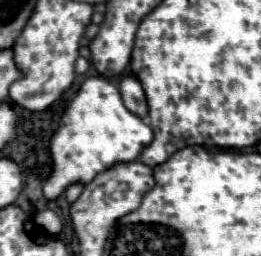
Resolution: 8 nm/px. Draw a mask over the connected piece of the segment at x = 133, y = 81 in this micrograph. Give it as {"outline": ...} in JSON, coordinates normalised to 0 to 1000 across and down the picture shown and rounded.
{"outline":[[[483,293],[467,301],[460,332],[452,332],[460,363],[467,363],[467,387],[475,387],[475,410],[529,457],[559,457],[567,449],[567,402],[559,402],[559,371],[552,371],[552,348],[536,332],[536,316],[506,293]]]}

